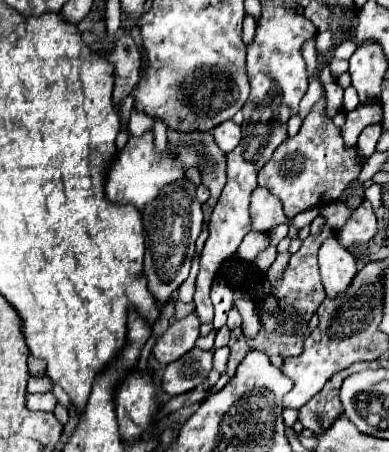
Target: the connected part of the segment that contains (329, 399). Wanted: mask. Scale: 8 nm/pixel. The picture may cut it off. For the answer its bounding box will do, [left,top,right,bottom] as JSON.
[299,362,367,436]

